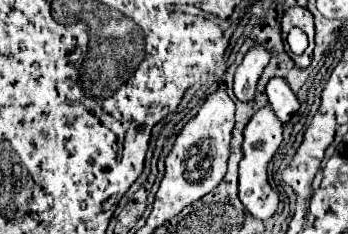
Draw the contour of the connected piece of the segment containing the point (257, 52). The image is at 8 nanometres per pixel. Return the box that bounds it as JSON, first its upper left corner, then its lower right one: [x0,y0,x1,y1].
[234,45,270,103]

